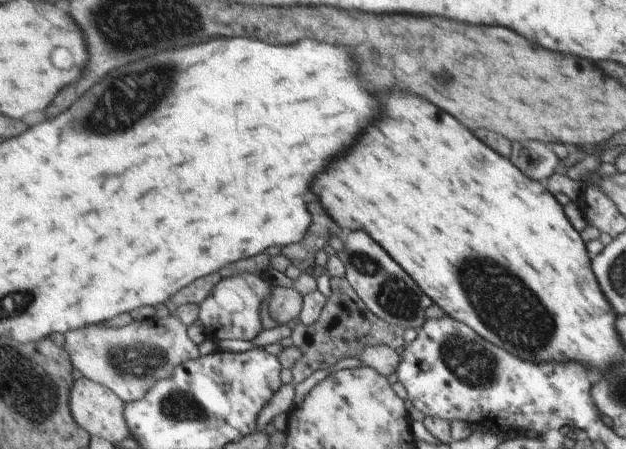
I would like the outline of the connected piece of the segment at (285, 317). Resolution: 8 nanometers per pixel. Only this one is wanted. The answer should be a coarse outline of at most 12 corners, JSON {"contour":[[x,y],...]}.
{"contour":[[277,286],[268,301],[279,325],[294,323],[303,296],[294,287]]}

